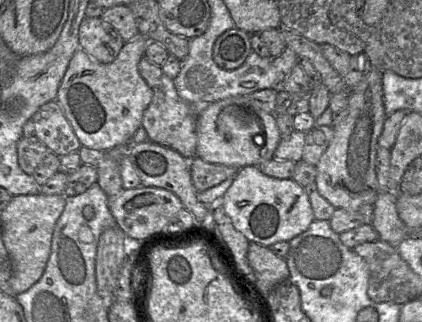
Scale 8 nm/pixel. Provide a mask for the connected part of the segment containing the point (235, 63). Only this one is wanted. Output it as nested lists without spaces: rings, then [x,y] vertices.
[[[232,28],[221,34],[213,45],[213,60],[224,70],[235,70],[243,65],[252,52],[248,32]]]

